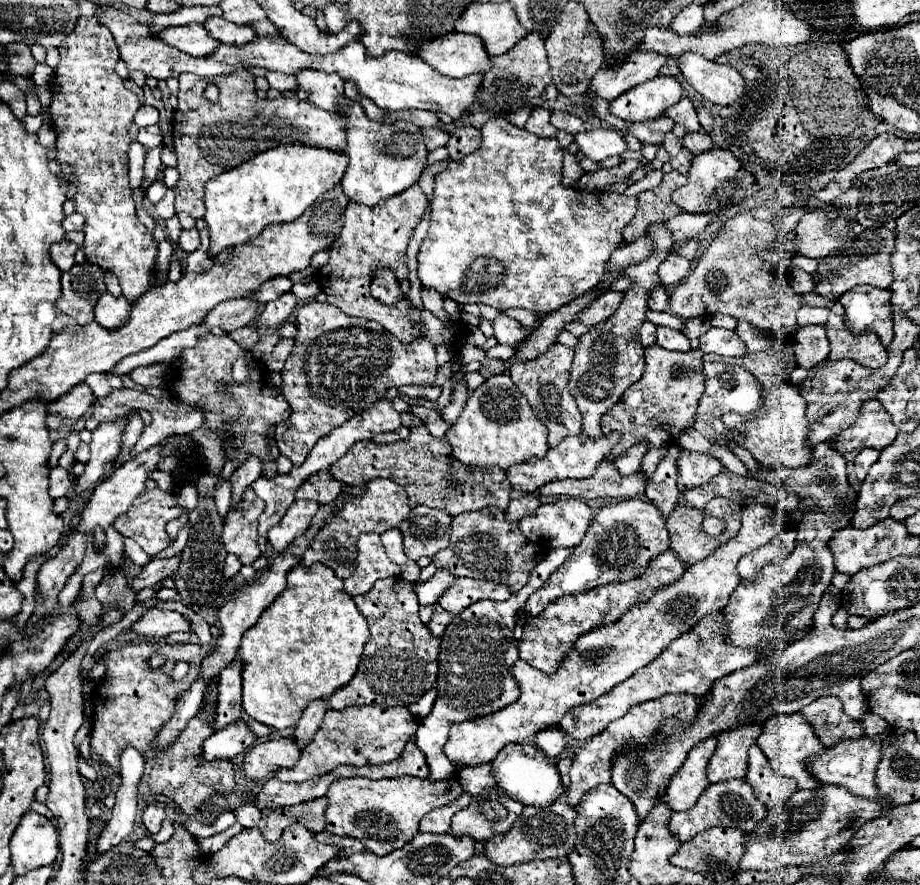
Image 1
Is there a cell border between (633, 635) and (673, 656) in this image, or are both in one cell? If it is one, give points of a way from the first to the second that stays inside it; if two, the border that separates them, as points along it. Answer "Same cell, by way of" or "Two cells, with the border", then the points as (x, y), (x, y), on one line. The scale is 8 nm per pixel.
Two cells, with the border (629, 678), (647, 664), (654, 662), (657, 656), (663, 650), (666, 650), (673, 640), (679, 639), (697, 625)

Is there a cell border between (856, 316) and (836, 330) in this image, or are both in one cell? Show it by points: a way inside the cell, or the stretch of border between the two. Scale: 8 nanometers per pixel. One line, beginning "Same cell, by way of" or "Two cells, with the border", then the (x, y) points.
Two cells, with the border (838, 301), (842, 304), (847, 328), (858, 333), (876, 332), (883, 346), (886, 347)

